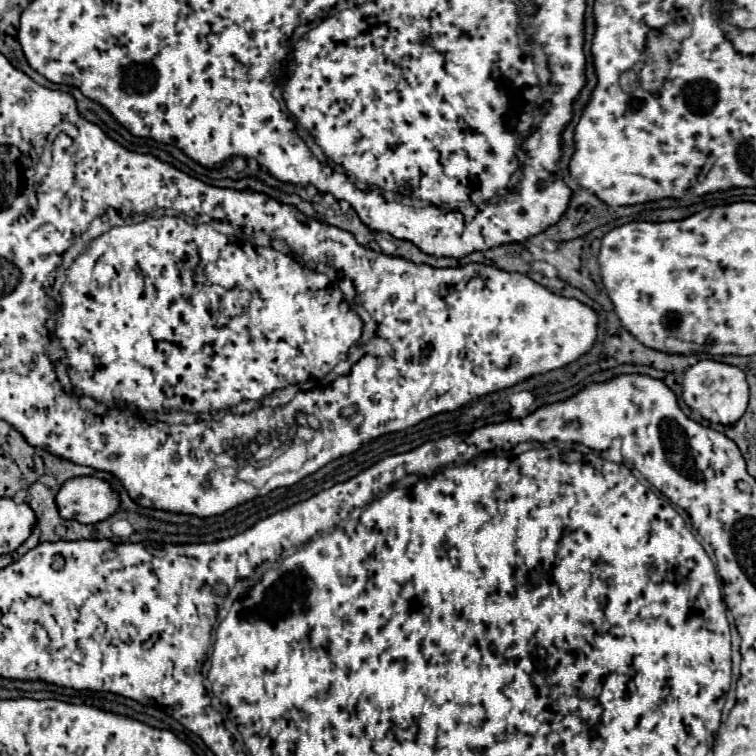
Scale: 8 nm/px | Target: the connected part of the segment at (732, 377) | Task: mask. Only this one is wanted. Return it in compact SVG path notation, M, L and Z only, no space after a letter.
M698 361L686 371L682 387L684 387L682 391L684 403L690 409L698 411L710 423L732 425L744 415L744 409L748 405L748 383L744 371L734 365L726 365L718 361Z

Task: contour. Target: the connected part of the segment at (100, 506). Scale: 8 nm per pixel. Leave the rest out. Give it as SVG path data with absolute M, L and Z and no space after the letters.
M96 477L68 479L56 493L60 517L76 519L84 525L100 523L118 509L118 495L112 487Z

